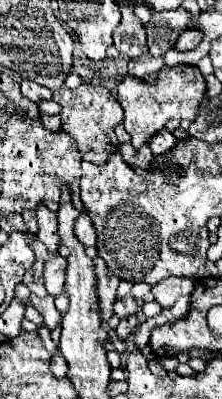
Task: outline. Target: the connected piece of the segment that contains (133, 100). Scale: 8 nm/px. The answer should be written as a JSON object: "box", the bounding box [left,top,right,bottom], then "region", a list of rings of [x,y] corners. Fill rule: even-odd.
{"box":[118,65,206,149],"region":[[[176,65],[172,69],[164,67],[158,73],[154,85],[146,85],[136,77],[124,77],[118,85],[118,101],[124,109],[124,129],[132,135],[134,149],[146,145],[170,119],[190,119],[198,115],[200,103],[206,93],[206,81],[198,67],[194,65]]]}

